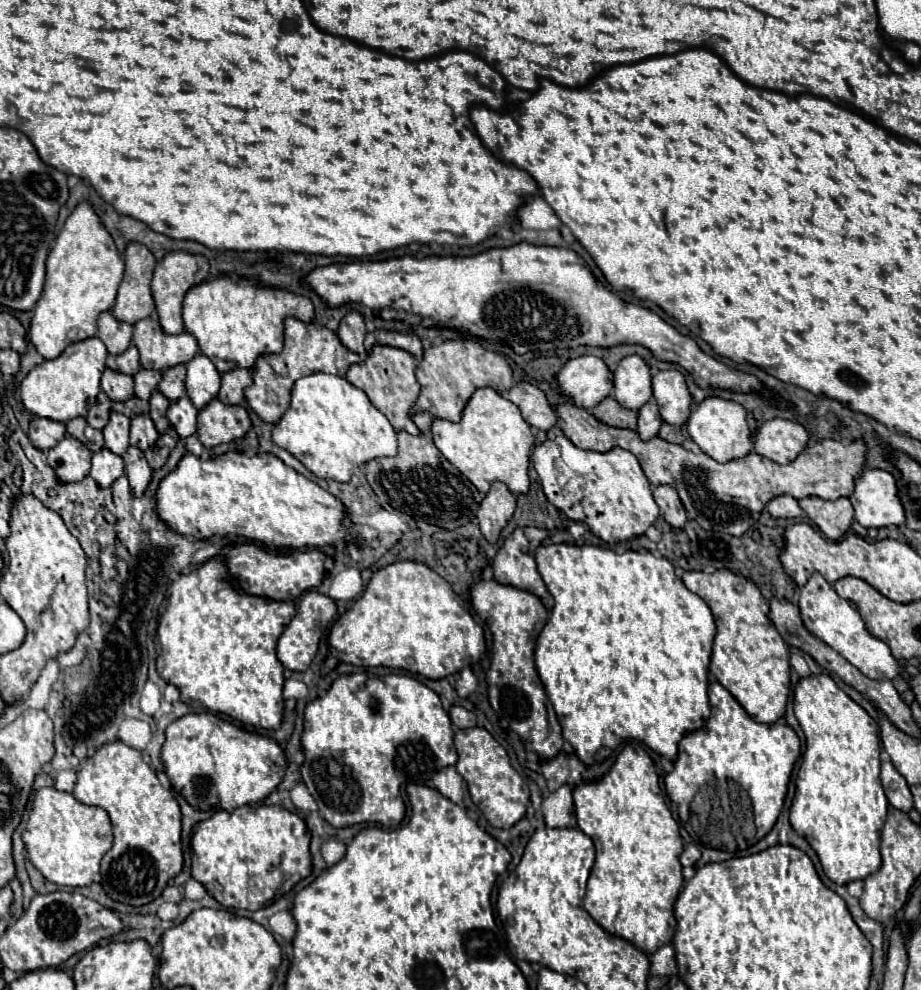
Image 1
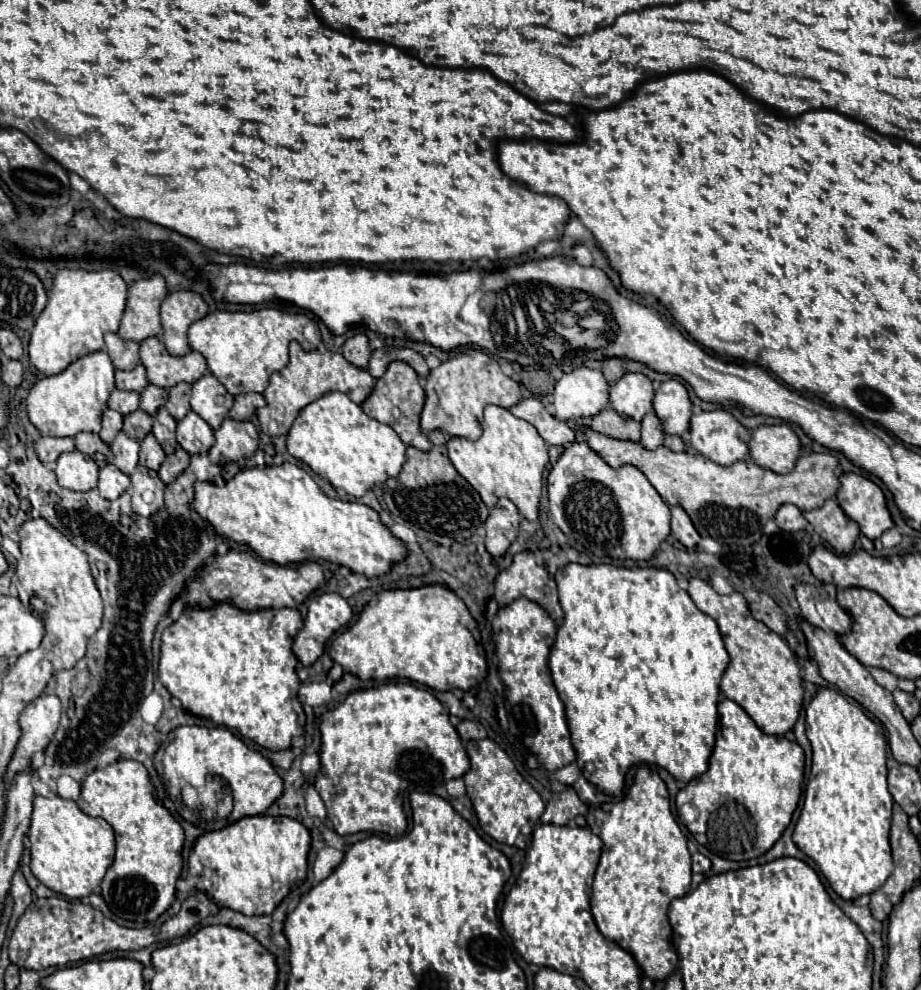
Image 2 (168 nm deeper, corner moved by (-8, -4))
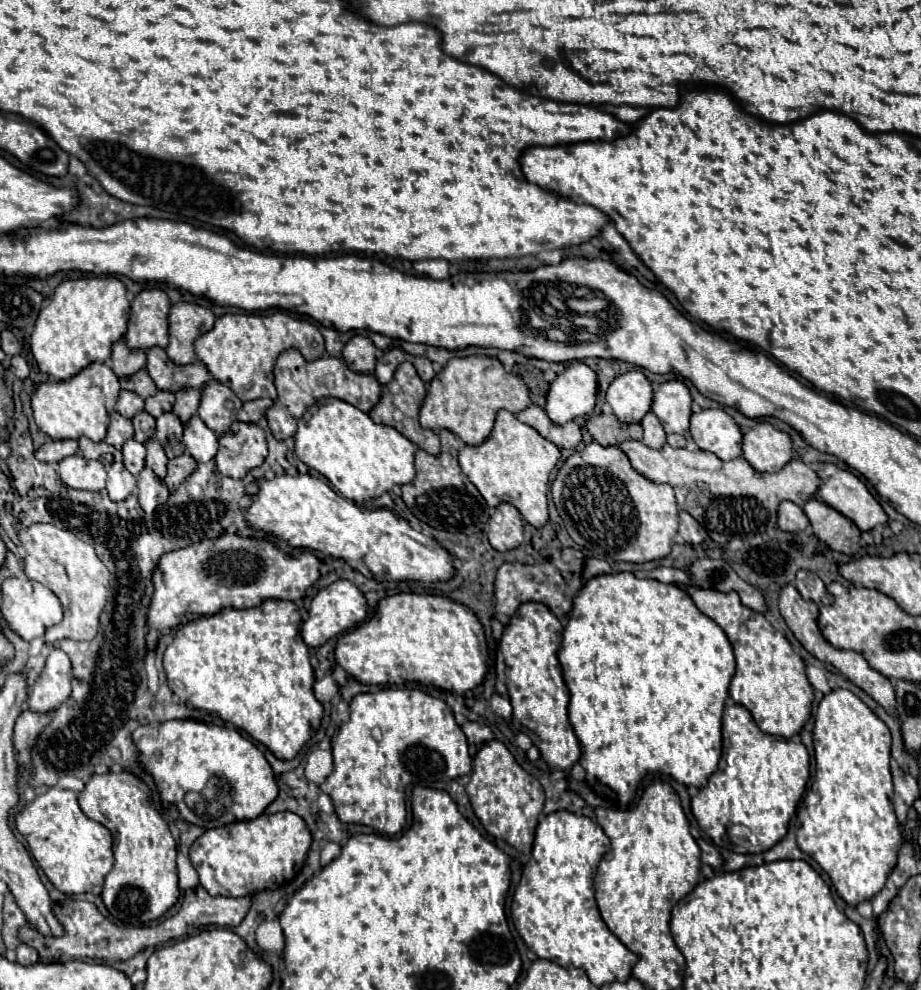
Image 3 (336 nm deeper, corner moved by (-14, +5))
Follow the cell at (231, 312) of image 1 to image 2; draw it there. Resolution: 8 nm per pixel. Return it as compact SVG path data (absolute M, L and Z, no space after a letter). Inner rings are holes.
M261 308L255 312L213 310L191 324L189 344L193 350L205 356L211 374L215 374L231 394L263 392L269 376L287 366L291 340L297 340L303 350L317 348L303 336L303 328L309 324L309 320L311 318L305 314L291 316L275 308Z

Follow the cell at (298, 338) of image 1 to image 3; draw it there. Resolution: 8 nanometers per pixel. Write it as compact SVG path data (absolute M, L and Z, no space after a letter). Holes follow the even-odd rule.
M291 349L291 351L285 351L279 355L273 375L275 375L275 387L277 387L279 397L265 415L267 415L269 429L271 429L273 437L279 441L285 441L295 435L297 421L321 397L341 399L341 401L351 403L353 407L365 411L365 413L369 413L381 397L381 385L377 383L377 379L373 375L355 373L355 371L347 369L347 365L337 357L321 357L317 361L307 363L299 351Z

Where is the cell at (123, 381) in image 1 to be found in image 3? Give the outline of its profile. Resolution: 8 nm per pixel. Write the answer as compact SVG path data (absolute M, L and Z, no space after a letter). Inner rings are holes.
M121 391L115 409L117 409L123 417L133 419L137 413L143 411L143 399L141 399L137 393L133 393L133 391Z

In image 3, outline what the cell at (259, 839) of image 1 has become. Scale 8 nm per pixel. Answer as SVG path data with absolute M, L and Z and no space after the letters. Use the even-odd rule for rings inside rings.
M285 811L209 829L191 845L189 859L207 893L243 897L289 883L303 867L309 845L311 833L305 821L299 815Z

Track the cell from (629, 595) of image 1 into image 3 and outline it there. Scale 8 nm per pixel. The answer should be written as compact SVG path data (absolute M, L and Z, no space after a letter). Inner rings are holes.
M619 573L619 575L599 575L587 581L587 585L577 593L573 611L569 613L569 621L563 633L563 643L557 653L559 663L563 667L563 679L569 687L571 699L569 699L569 721L573 725L573 731L581 743L581 767L585 769L587 777L585 781L595 789L603 791L603 787L611 789L615 793L617 805L625 807L633 801L637 787L643 777L649 773L659 773L675 779L677 783L685 787L697 787L701 789L707 785L707 779L711 773L715 773L719 759L721 759L721 715L725 707L725 699L729 695L729 683L735 675L735 655L731 649L731 643L727 641L727 635L711 621L709 617L703 617L699 609L695 609L695 603L687 595L685 589L679 585L665 585L653 579L637 579L631 573Z

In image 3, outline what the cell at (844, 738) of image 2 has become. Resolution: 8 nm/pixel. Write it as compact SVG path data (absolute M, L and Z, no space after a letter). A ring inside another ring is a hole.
M835 689L823 697L815 715L815 779L811 791L797 811L797 845L811 855L829 875L837 895L851 907L873 899L885 885L889 873L897 865L897 853L902 844L899 823L893 811L893 779L889 771L891 735L887 725L851 691Z

